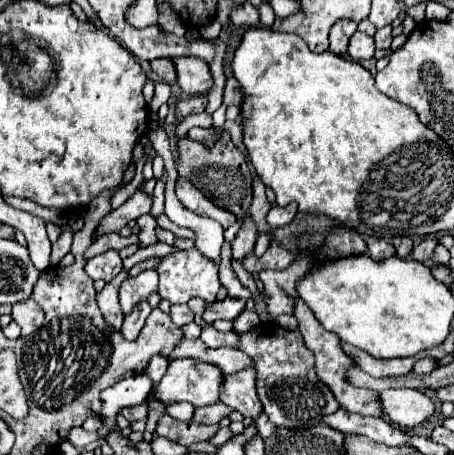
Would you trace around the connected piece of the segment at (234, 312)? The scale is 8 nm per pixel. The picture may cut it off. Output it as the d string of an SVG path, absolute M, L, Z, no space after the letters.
M226 296L224 300L216 300L216 302L212 302L212 304L206 304L206 310L204 310L204 314L202 314L202 320L208 322L208 324L214 322L214 320L218 320L218 318L234 320L244 308L246 308L246 300Z

